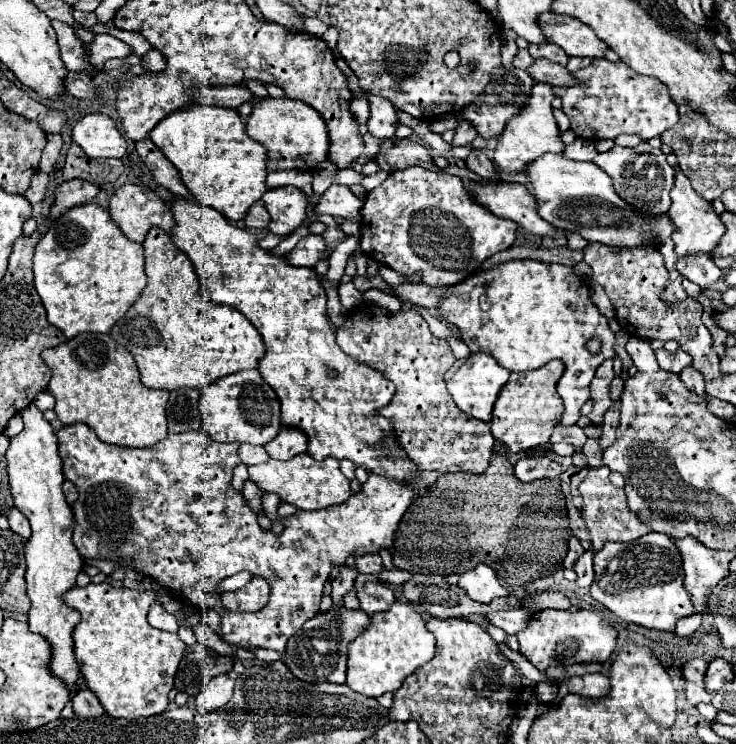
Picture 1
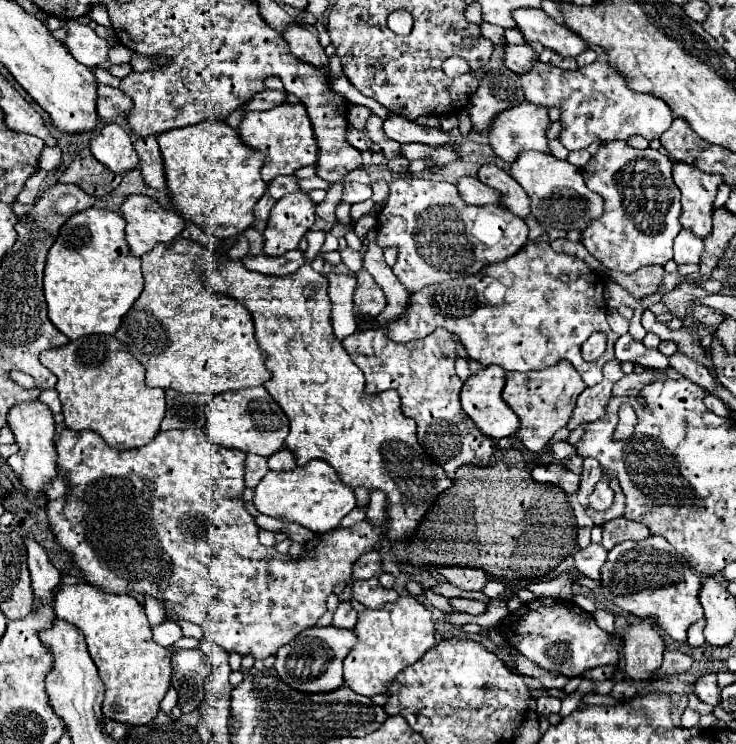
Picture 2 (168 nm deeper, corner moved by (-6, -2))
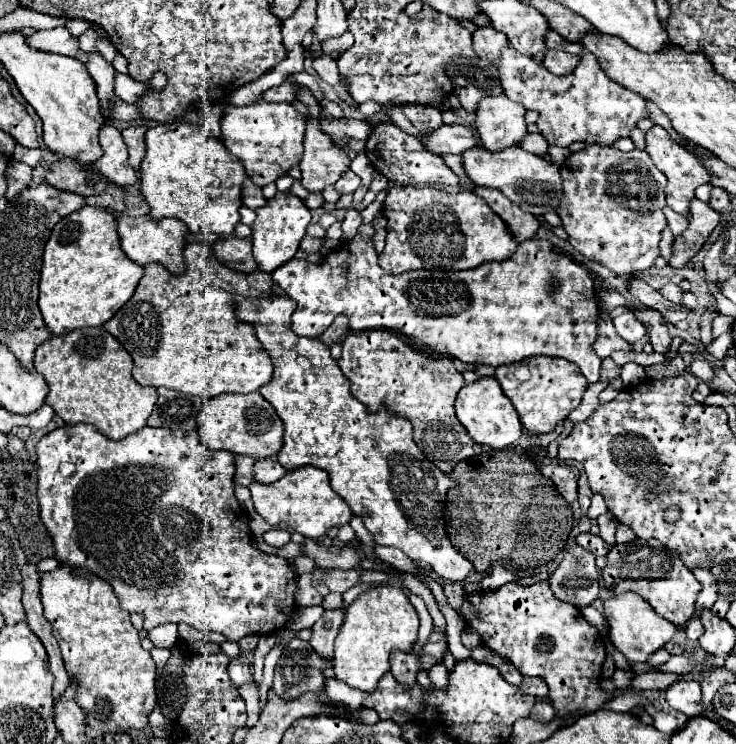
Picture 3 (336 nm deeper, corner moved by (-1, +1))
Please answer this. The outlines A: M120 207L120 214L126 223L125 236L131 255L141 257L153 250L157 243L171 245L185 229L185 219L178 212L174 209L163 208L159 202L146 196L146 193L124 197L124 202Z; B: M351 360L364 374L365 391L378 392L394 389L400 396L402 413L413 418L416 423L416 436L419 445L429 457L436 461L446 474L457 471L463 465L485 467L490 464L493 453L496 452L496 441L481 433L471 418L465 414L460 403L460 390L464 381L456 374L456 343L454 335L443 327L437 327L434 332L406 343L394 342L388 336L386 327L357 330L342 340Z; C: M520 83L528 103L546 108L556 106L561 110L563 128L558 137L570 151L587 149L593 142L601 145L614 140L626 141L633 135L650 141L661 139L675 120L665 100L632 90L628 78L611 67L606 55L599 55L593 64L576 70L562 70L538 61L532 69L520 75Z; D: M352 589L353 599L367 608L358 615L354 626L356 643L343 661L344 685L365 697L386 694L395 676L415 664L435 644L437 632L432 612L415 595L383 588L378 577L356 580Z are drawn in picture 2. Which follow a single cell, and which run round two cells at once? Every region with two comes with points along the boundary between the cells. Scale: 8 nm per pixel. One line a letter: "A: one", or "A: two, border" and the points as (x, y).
A: one
B: one
C: one
D: two, border (401, 593), (394, 601), (387, 602), (379, 608), (367, 608)

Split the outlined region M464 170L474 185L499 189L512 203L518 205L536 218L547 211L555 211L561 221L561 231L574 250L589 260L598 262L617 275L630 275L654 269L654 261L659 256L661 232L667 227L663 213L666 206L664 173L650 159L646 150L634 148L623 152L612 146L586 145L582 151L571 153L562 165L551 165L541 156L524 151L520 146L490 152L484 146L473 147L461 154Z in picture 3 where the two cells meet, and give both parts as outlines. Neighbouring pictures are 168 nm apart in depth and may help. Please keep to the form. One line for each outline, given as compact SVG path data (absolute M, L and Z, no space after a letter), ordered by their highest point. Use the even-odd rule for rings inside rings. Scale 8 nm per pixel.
M586 145L582 151L571 153L559 165L559 170L563 198L557 203L555 212L562 219L560 229L568 233L564 235L573 249L620 276L652 271L654 261L660 254L658 245L661 232L667 227L667 219L663 213L667 204L667 179L664 173L655 168L646 150L634 148L623 152L612 146Z
M477 146L465 151L461 156L464 170L474 185L499 189L512 203L536 218L544 216L547 211L557 210L557 203L563 198L559 165L551 165L541 159L541 156L524 151L520 146L493 152L484 146Z

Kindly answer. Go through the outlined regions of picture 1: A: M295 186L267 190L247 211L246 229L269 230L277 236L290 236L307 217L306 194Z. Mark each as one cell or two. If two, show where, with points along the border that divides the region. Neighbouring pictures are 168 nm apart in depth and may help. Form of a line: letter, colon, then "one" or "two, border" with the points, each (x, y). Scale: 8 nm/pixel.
A: two, border (260, 198), (269, 216), (268, 229)

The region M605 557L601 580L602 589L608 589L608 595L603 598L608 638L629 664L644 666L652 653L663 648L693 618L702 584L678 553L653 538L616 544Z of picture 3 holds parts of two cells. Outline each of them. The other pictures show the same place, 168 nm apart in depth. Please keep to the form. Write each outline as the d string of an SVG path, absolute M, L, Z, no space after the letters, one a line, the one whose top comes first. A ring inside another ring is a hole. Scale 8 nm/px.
M634 539L629 543L616 544L607 553L606 565L601 570L602 589L608 594L627 591L636 593L648 601L654 612L679 628L685 628L693 618L698 593L702 584L691 569L684 565L678 553L667 549L656 539Z
M627 591L620 594L608 594L603 599L603 616L609 626L608 638L632 666L636 666L635 663L641 663L641 666L644 666L648 657L656 650L663 648L679 630L679 625L674 625L658 616L650 603L636 593Z

